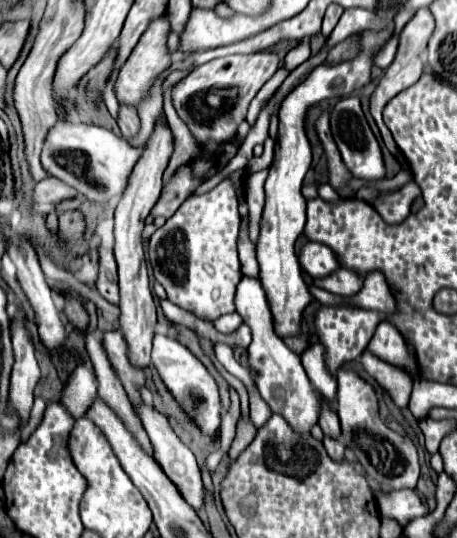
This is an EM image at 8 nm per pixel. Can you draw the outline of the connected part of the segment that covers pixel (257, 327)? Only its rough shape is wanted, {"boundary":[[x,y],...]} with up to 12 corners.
{"boundary":[[241,278],[235,312],[251,328],[255,384],[271,412],[311,432],[321,396],[275,336],[261,282]]}

